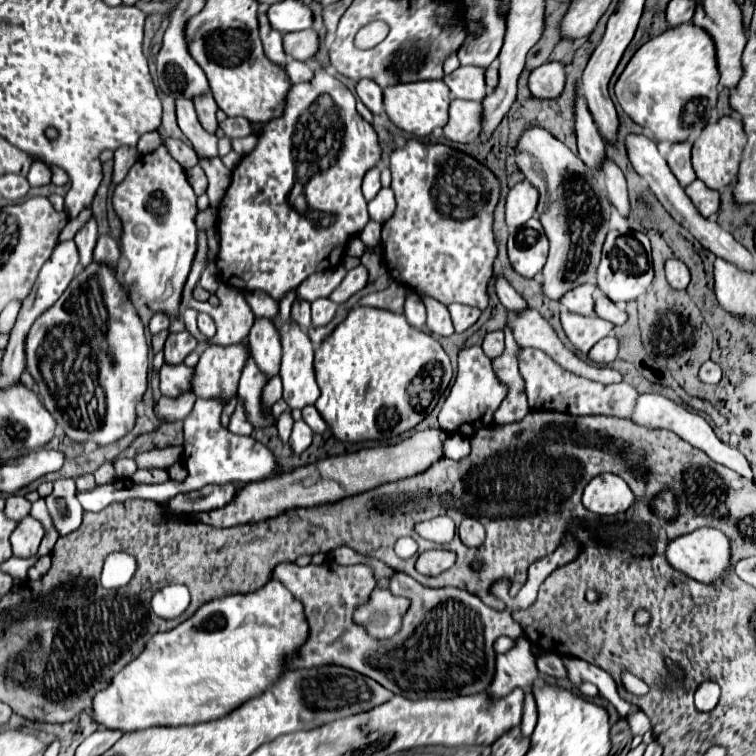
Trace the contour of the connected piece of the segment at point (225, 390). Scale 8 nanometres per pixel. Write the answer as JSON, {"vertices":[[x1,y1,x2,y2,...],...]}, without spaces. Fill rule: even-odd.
{"vertices":[[242,344,208,346,194,368,194,394,202,398,224,396,224,402,230,402,238,390,238,378,242,374,246,356,248,354]]}

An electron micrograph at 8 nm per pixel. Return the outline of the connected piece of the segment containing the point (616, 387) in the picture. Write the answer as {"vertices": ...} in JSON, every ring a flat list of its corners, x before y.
{"vertices":[[534,348,520,350,520,372,526,382,526,394,530,410,558,410,574,416,616,416,616,418,630,418,634,412,634,402,638,398,638,390,626,382,620,384,598,384,594,380,576,376,556,364,548,354]]}

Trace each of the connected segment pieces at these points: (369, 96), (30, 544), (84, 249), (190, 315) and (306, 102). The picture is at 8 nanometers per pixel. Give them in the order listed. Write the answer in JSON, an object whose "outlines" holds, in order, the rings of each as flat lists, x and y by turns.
{"outlines":[[[360,80,356,84,356,94,358,98,368,106,370,112,374,114,380,114,384,112,384,102,382,102,382,88,372,82,372,80]],[[30,514,22,518,18,526,14,528,14,532,10,534,14,556,20,556,20,558,34,556,40,546,42,536,44,536,44,526,36,518,32,518]],[[92,216,74,236,74,242,80,250,80,264,82,266,88,266,92,262,92,250,96,246,96,240,98,240,98,222]],[[184,310,182,312,182,320,186,322,186,326,188,326,188,330,198,338,198,340,202,340,202,342,206,342,206,338,200,334,200,330,198,330,198,326,196,326,196,310]],[[318,66,318,70,314,72,314,78,310,82,292,84,288,94,286,94,286,110,284,110,282,118,274,118,274,122,268,122,264,126,264,130,260,132,258,146,250,154,246,154,240,160,240,164,234,168,232,182,230,182,226,194,224,194,224,200,220,204,218,230,220,230,222,240,220,240,220,252,218,252,218,268,220,268,222,280,238,290,264,290,272,298,280,300,286,292,290,292,292,288,298,288,310,274,338,266,340,258,346,250,346,242,352,236,360,234,362,228,366,226,366,222,370,220,368,210,366,210,366,200,362,196,362,178,380,160,380,154,382,154,382,150,378,146,378,136,376,136,374,128,356,110,356,96,336,76,332,76,326,68]]]}

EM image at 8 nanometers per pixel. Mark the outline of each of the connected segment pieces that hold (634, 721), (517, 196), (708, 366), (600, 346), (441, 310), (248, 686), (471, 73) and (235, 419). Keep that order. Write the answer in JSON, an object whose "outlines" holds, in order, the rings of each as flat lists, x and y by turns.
{"outlines":[[[628,716,628,724,634,736,644,734,648,730,648,718,646,716]],[[526,180,516,184,506,198,508,228,518,228,526,220,530,220,536,214,536,206,538,206,538,192,534,190,534,186,530,186,530,182]],[[708,360,708,362,702,364,702,368,700,368,700,380,702,382,706,382,706,384,718,384,720,378,722,378,722,370,720,370,720,366,716,362]],[[606,336,602,338,590,352,588,358,598,362,598,364,612,364,618,356,618,340,616,336]],[[424,298,424,304,426,304,426,310,428,310,428,330,436,336,452,336,454,334,454,326,452,326,452,320,450,320,450,314,448,314,448,308,434,302,434,298]],[[276,578,266,586,248,594,232,594,206,602,194,616,178,624,170,632,158,632,146,644,144,652,122,668,108,688,92,698,90,716,96,724,124,734,152,726,190,726,206,720,216,720,242,706,242,702,260,696,282,672,284,660,308,638,308,624,302,604,292,598,290,590]],[[460,66,442,80,448,84,454,98,464,100,484,100,486,96,486,68,480,66]],[[238,402,238,406,236,406,236,412,234,412,234,414,232,414,232,418,230,418,228,430,230,430,230,432,234,432,234,434,246,434,246,436,254,432,254,426,250,426,250,422,248,422,248,418,246,418,246,412,244,412,242,402]]]}

